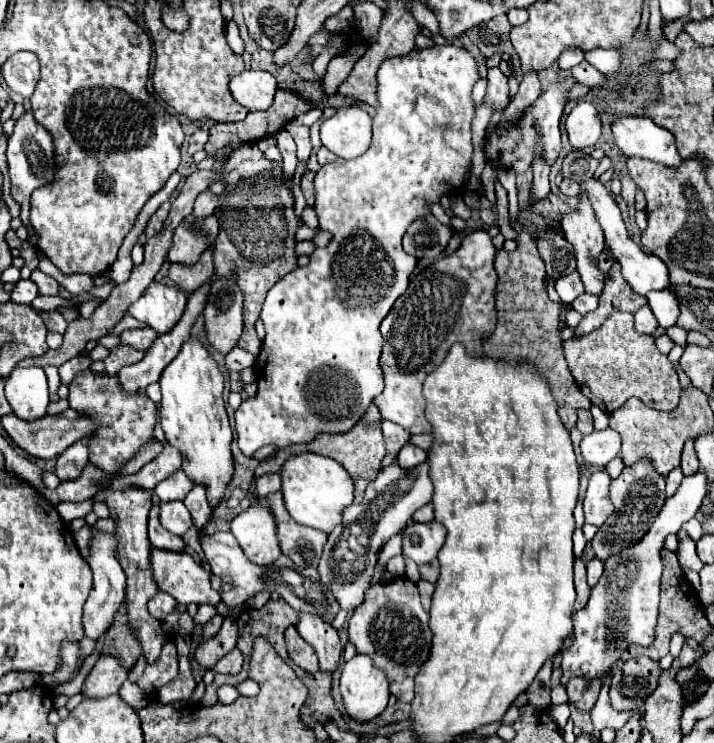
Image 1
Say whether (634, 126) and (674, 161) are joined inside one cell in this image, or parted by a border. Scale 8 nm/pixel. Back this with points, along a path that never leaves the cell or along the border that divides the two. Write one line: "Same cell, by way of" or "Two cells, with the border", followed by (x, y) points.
Same cell, by way of (667, 155)

